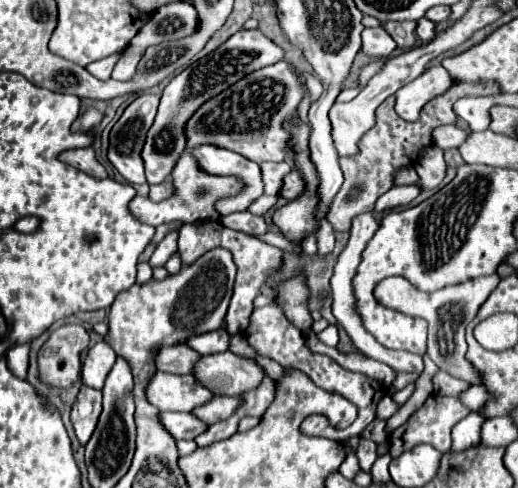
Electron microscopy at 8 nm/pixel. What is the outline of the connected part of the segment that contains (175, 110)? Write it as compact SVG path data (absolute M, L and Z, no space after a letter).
M258 29L254 31L238 31L234 33L226 43L222 43L216 51L210 55L198 59L190 67L186 67L180 75L176 75L164 89L160 97L158 115L154 119L154 125L148 131L144 149L142 149L142 161L146 165L146 179L150 185L162 183L170 177L178 157L182 155L186 147L186 137L182 137L182 125L186 123L186 117L202 105L202 101L208 101L210 97L218 95L222 89L230 87L244 75L262 69L266 65L272 65L282 59L282 49L274 45L270 39L266 39Z

